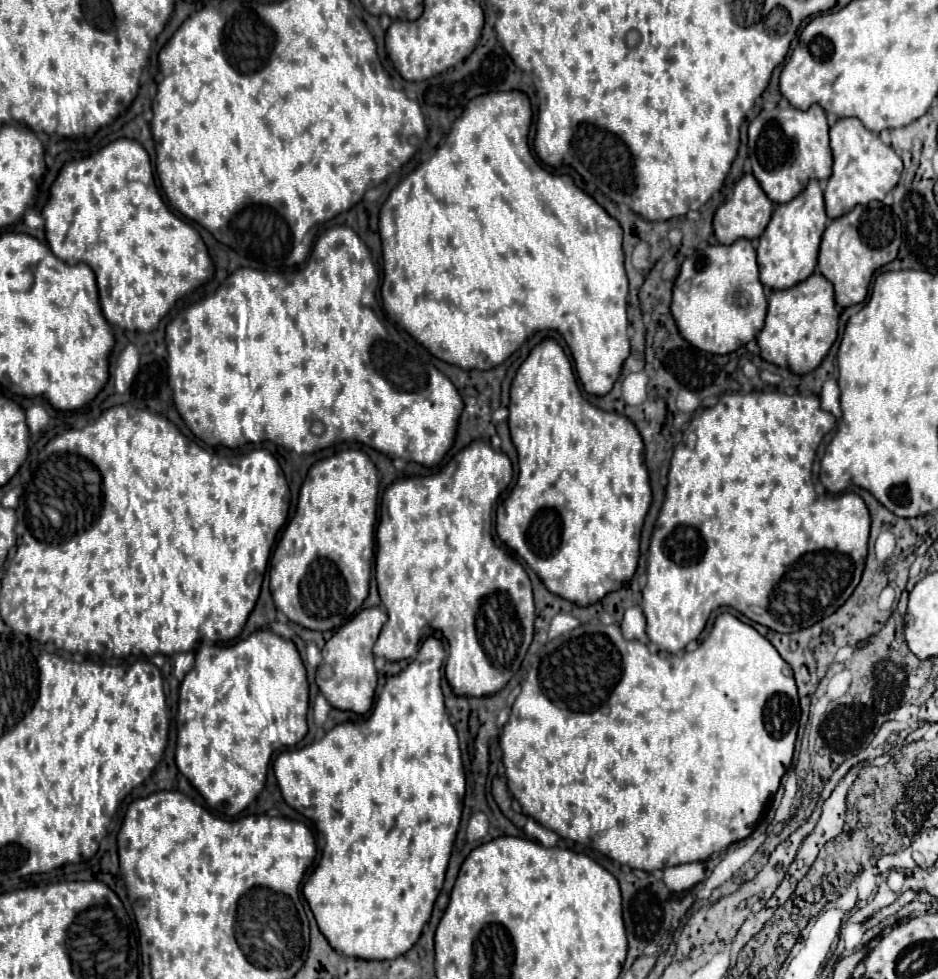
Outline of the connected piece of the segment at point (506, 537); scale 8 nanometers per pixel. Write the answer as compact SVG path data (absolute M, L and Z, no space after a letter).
M544 338L540 344L536 344L528 358L520 364L520 368L516 370L516 376L512 380L510 386L510 404L508 404L508 426L510 426L510 434L512 434L512 442L518 450L518 480L516 486L510 490L508 498L504 502L498 504L496 510L496 534L498 538L510 546L520 558L526 560L526 564L540 576L540 580L546 584L546 588L578 606L588 606L592 602L602 600L608 592L618 590L626 580L632 578L636 566L638 566L638 554L640 554L640 530L646 518L646 512L650 508L652 502L652 490L650 490L650 482L648 482L648 470L644 464L644 444L642 438L634 426L632 420L628 420L626 416L618 414L618 412L610 412L610 410L600 410L596 406L592 406L586 398L582 398L580 390L578 390L578 382L576 376L572 372L572 364L568 360L568 356L564 354L562 346L552 340L552 338Z

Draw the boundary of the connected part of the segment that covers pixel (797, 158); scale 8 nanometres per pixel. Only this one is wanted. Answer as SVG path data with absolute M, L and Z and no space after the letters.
M814 104L808 110L798 108L774 108L760 112L748 128L748 156L752 162L752 174L758 178L762 190L772 202L790 202L794 194L802 192L802 186L810 178L830 178L830 140L828 122L824 110Z

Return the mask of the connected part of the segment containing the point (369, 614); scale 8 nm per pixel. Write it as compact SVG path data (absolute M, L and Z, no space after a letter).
M364 608L346 624L342 624L322 648L324 660L318 666L316 684L334 708L352 710L356 714L364 714L370 710L374 702L374 690L377 688L377 670L374 668L372 646L384 624L386 612L382 608Z

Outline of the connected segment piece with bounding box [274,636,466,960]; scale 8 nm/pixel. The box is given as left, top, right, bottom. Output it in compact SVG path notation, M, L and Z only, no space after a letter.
M428 636L420 646L418 656L400 674L394 674L386 680L372 712L362 722L342 722L342 724L334 726L332 730L328 730L320 740L300 748L300 750L284 750L274 760L274 774L278 778L284 800L292 808L302 812L306 818L310 818L314 822L315 828L325 838L326 844L322 850L322 858L320 858L318 866L312 870L312 874L308 876L302 890L310 904L310 910L316 916L316 922L318 922L322 934L328 938L330 946L344 956L354 956L354 958L362 958L362 960L392 960L392 958L402 956L404 952L408 952L420 938L420 932L430 918L438 892L442 890L444 872L446 872L452 844L454 844L454 838L458 832L458 824L460 824L462 815L462 800L466 794L465 768L462 758L460 758L458 736L456 736L454 726L450 724L441 688L442 673L440 669L444 656L446 656L446 652L444 652L442 641L434 636Z

